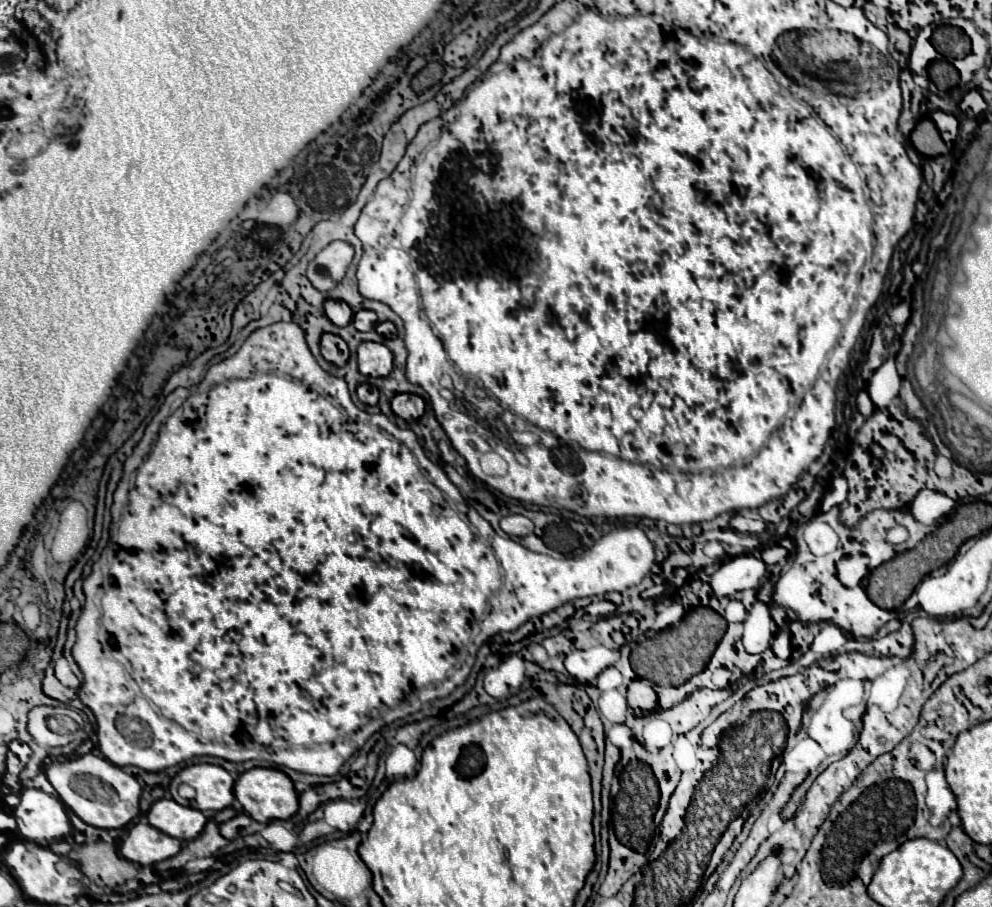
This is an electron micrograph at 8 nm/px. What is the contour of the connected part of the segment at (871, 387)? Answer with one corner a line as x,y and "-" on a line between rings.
888,358
878,370
874,370
874,374
868,380
866,390
876,408
886,408
898,396
900,376
896,372
894,358

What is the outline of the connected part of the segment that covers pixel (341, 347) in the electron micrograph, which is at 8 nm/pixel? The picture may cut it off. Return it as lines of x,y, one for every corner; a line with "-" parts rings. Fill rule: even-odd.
324,334
320,340
320,350
322,356
336,366
344,366
348,362
348,344
340,336

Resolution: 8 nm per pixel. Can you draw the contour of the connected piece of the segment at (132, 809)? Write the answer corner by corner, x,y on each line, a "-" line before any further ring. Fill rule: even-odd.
86,754
74,760
50,764
46,768
46,776
54,786
54,790
58,792
58,796
62,798
62,802
68,808
72,808
74,814
90,826
104,830
112,830
112,828
120,830
140,812
138,800
142,794
142,786
134,776
126,774
122,768
110,764
104,758

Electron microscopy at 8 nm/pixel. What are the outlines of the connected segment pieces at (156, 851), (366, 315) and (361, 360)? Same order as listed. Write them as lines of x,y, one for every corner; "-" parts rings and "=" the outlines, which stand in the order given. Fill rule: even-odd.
136,824
124,836
120,844
120,854
130,862
150,866
176,856
180,848
182,842
178,838
172,838
150,824
=
362,310
362,312
356,312
356,314
354,314
354,328
360,330
360,332
368,332
368,330
372,330
376,324
378,324
378,318
376,318
376,314
370,312
370,310
=
362,342
358,346
358,370
364,376
386,378
392,370
392,352
384,344

